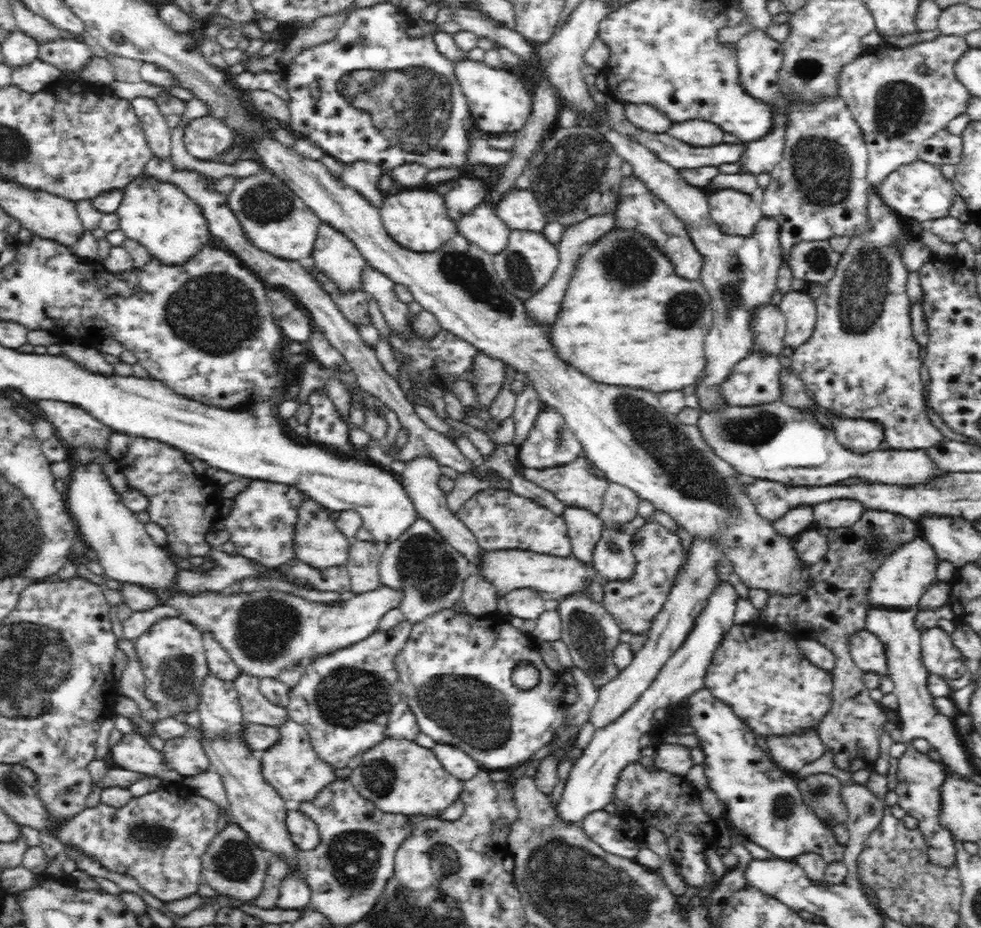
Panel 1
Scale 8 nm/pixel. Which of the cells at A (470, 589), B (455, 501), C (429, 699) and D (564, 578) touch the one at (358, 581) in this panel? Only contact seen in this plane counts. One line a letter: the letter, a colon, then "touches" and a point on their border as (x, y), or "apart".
A: apart
B: apart
C: apart
D: apart

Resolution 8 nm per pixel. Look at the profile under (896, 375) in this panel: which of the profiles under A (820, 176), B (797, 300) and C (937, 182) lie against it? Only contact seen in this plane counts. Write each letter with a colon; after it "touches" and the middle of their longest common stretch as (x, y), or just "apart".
A: touches (868, 214)
B: touches (813, 326)
C: touches (883, 200)

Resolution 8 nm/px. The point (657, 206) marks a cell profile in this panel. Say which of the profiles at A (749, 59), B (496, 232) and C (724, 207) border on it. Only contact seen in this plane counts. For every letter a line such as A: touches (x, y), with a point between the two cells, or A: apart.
A: apart
B: apart
C: apart

